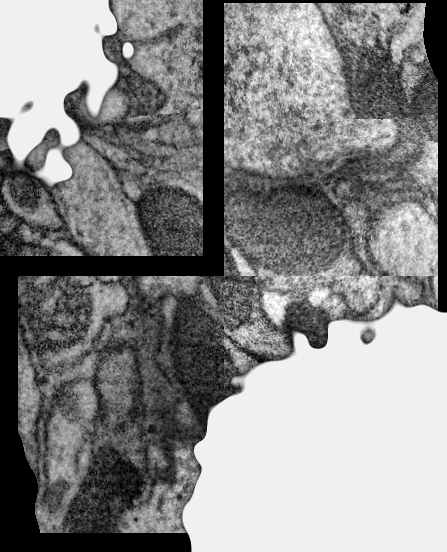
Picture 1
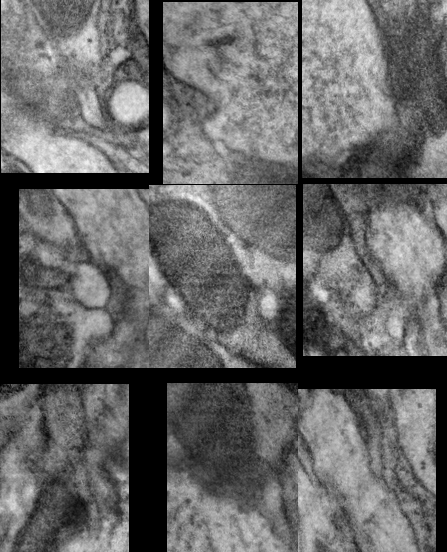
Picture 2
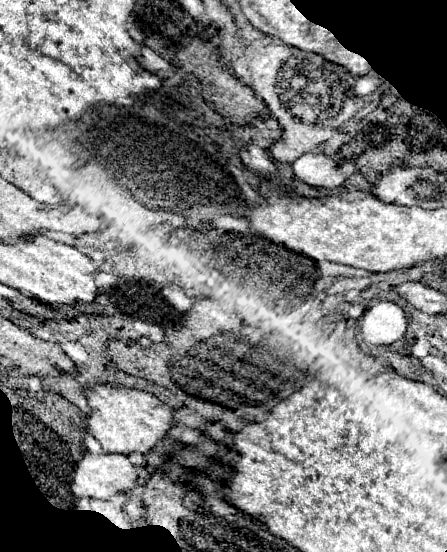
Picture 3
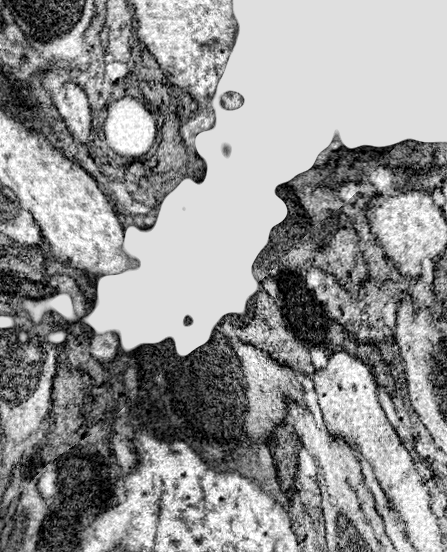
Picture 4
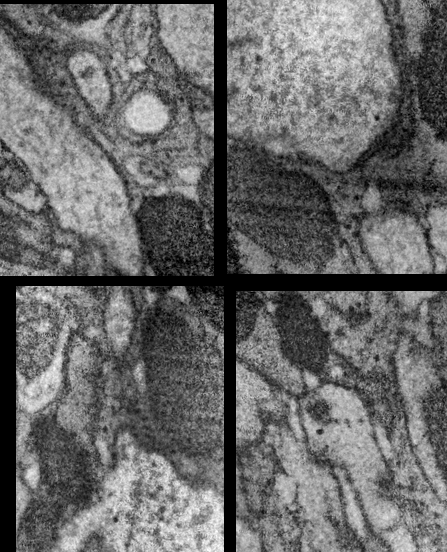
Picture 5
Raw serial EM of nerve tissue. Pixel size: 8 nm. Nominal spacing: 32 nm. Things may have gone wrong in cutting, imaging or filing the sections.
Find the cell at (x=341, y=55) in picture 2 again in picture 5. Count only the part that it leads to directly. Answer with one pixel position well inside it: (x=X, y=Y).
(x=300, y=41)

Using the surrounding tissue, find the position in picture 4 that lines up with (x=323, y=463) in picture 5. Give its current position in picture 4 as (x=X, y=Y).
(x=336, y=430)

